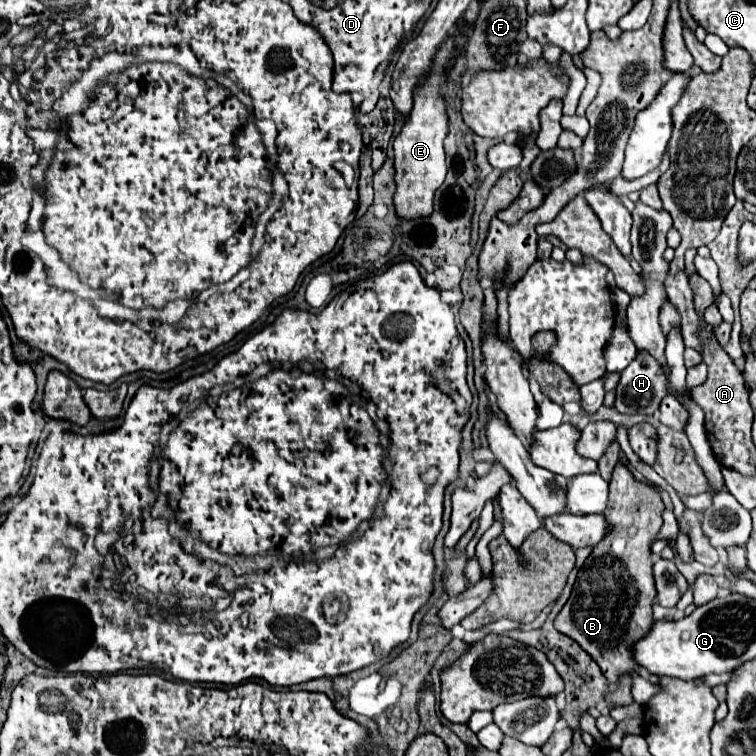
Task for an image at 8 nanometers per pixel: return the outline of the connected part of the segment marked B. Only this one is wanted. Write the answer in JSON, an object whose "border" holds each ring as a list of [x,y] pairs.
{"border":[[[617,461],[611,481],[611,505],[607,505],[607,521],[617,529],[611,537],[599,541],[585,565],[577,573],[571,597],[555,617],[555,629],[577,641],[601,667],[609,683],[617,683],[621,677],[631,675],[637,667],[633,657],[633,645],[641,641],[653,627],[653,553],[651,545],[663,525],[663,499],[655,485],[641,483],[633,477],[629,467]]]}

